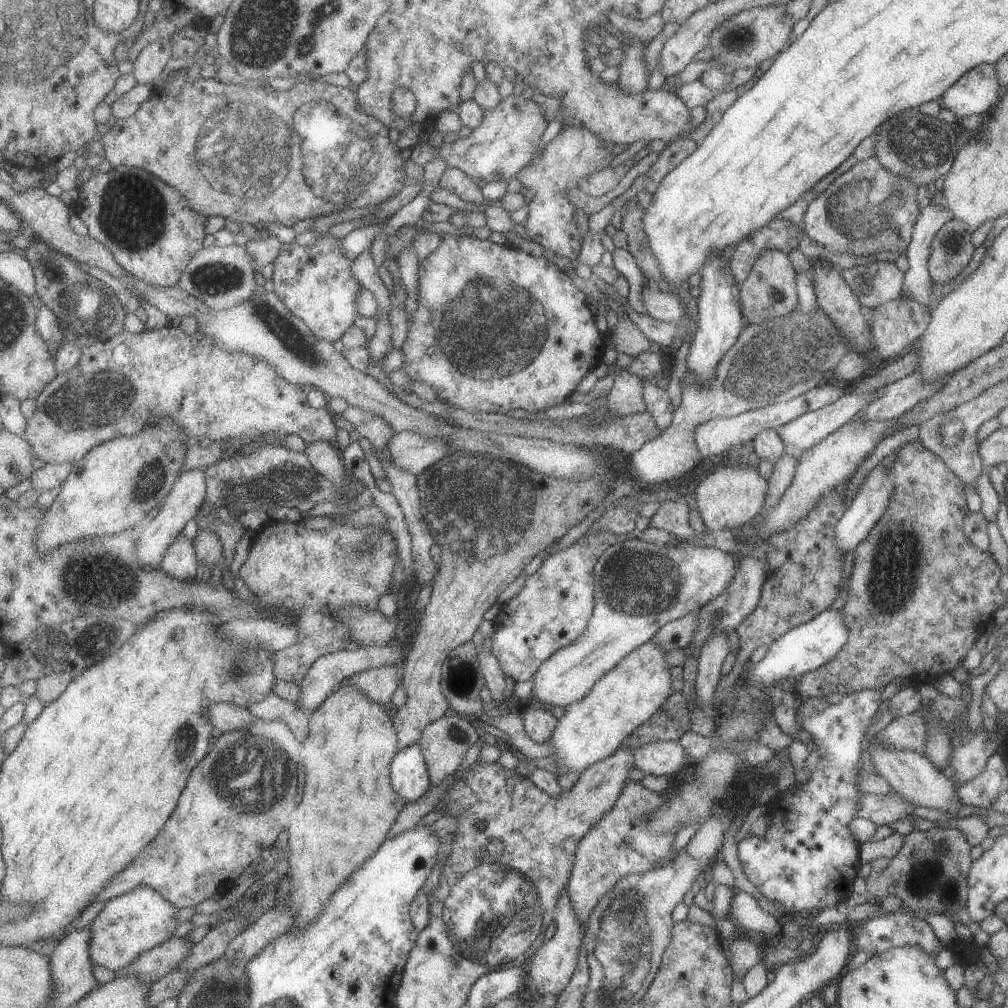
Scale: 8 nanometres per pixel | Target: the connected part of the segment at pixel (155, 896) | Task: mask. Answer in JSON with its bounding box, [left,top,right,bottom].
[89,886,177,974]

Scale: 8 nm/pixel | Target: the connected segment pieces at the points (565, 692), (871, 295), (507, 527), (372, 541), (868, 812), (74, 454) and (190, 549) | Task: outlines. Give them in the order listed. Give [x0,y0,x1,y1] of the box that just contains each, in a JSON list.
[[524,539,739,709],[842,261,904,307],[391,453,613,749],[239,521,396,670],[854,794,914,827],[25,324,338,463],[161,533,199,581]]

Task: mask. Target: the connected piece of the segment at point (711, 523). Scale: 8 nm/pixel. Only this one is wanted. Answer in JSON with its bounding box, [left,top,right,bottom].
[695,463,767,531]

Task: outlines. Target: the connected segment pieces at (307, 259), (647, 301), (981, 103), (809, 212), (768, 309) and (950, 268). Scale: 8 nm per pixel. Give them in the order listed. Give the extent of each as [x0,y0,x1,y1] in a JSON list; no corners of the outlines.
[[273,235,362,343],[640,284,685,323],[941,63,999,121],[802,157,920,256],[739,249,798,324],[927,219,973,283]]

